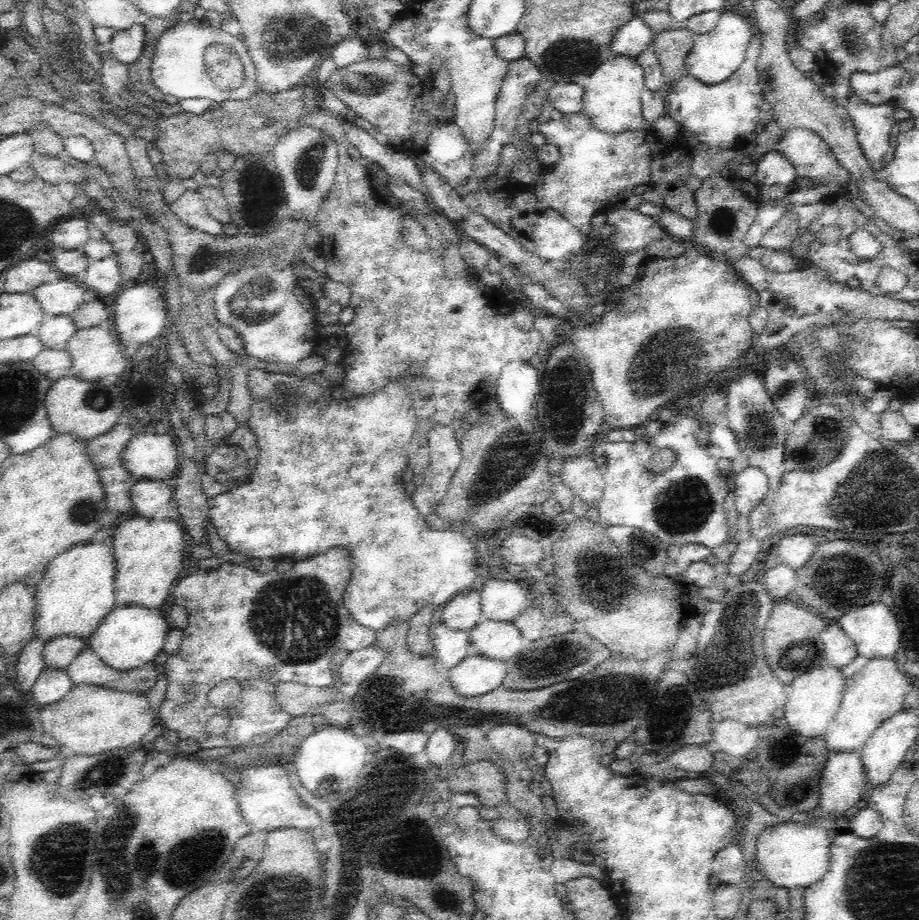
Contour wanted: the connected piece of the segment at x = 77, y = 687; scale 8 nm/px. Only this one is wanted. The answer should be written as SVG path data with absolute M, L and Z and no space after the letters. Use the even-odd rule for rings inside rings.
M73 684L70 692L59 702L42 707L40 718L50 738L68 754L88 756L139 744L158 723L157 713L144 693L122 692L92 684Z

